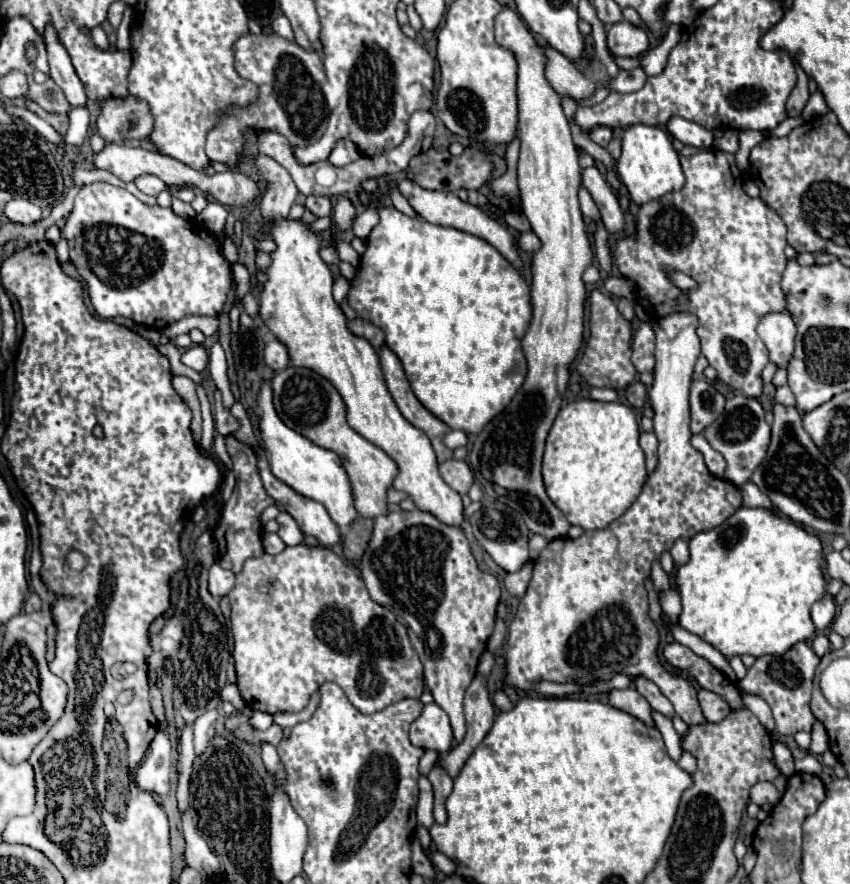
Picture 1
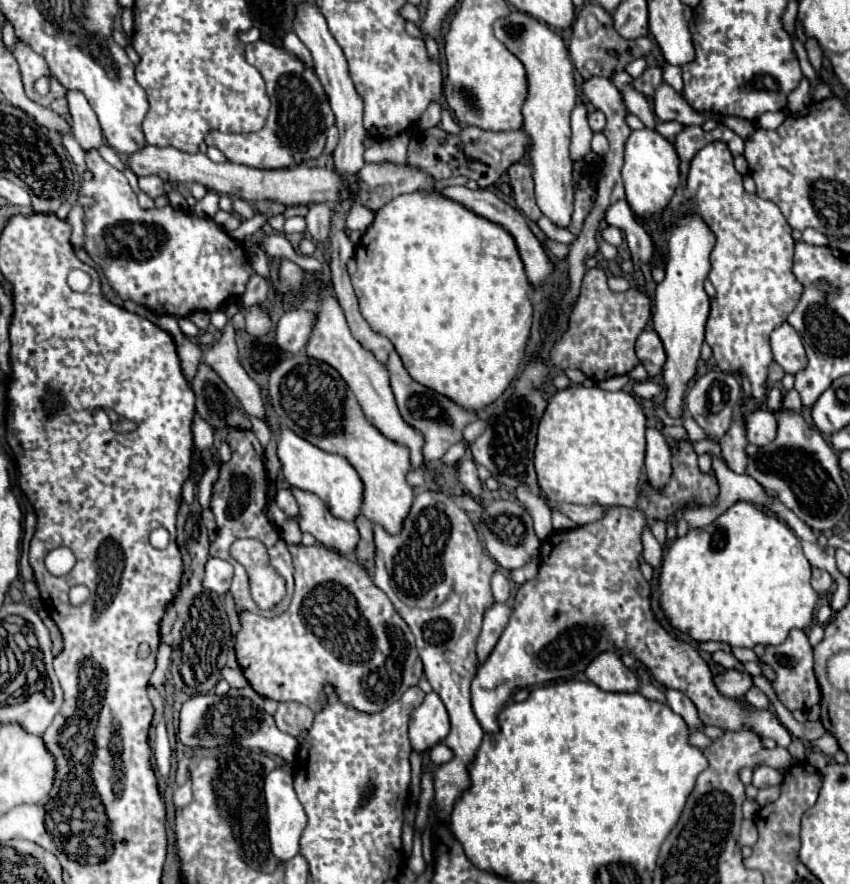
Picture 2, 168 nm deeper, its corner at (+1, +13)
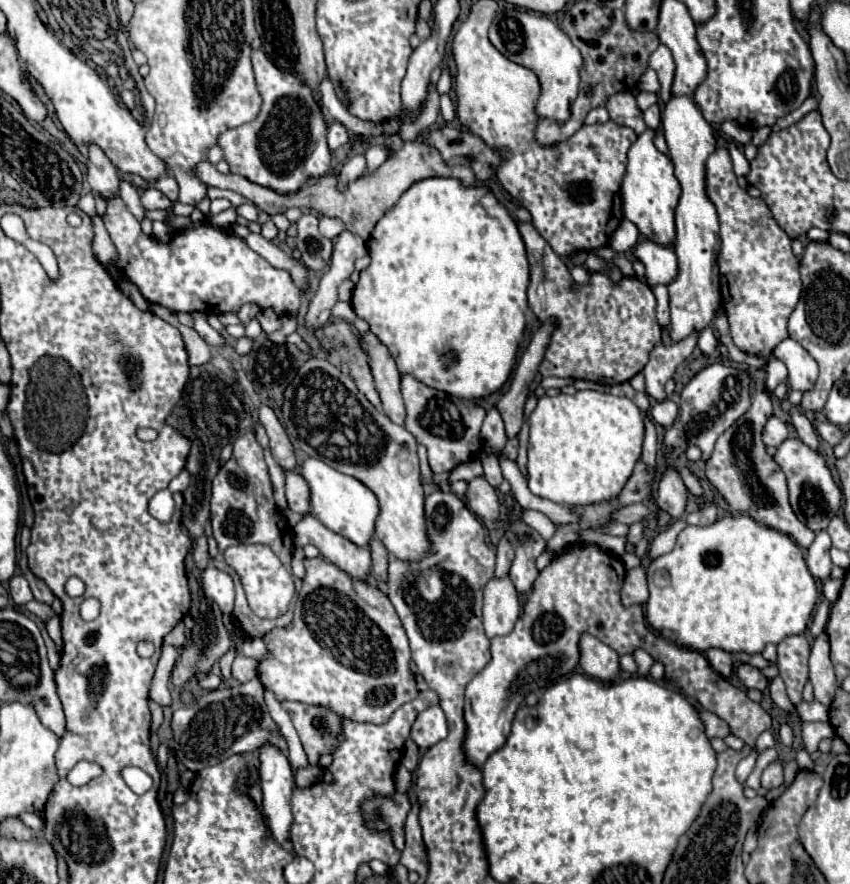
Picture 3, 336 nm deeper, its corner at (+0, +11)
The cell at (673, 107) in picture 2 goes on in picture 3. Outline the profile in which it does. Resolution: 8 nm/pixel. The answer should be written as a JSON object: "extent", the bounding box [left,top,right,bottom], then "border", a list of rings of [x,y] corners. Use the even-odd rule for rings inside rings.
{"extent":[649,45,675,101],"border":[[[659,45],[657,51],[651,55],[649,59],[649,67],[659,75],[661,81],[661,99],[669,101],[671,99],[671,85],[673,85],[673,77],[675,77],[675,63],[673,63],[673,55],[667,49],[667,45]]]}

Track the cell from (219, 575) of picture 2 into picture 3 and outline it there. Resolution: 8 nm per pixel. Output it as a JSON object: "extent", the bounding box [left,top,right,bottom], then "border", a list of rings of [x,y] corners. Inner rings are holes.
{"extent":[201,565,235,615],"border":[[[209,565],[205,571],[201,571],[201,587],[207,599],[215,601],[225,615],[231,615],[235,591],[233,591],[233,581],[227,573]]]}

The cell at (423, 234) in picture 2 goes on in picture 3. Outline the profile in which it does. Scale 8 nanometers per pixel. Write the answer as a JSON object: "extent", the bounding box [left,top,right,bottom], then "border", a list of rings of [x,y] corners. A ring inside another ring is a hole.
{"extent":[351,177,529,399],"border":[[[427,177],[417,183],[413,183],[401,199],[379,219],[375,225],[369,241],[369,253],[371,253],[371,265],[361,273],[359,283],[353,289],[353,299],[351,305],[357,313],[359,319],[365,319],[371,325],[371,331],[375,337],[387,345],[391,351],[393,359],[397,361],[397,367],[401,373],[413,375],[415,379],[423,381],[425,385],[451,393],[461,399],[479,399],[487,397],[493,391],[497,391],[509,377],[515,357],[517,357],[517,347],[525,331],[525,311],[527,311],[527,285],[529,285],[529,263],[525,255],[525,245],[521,239],[521,233],[517,229],[515,217],[507,211],[507,207],[491,193],[487,187],[465,187],[459,179],[453,177]],[[495,217],[511,217],[511,229],[505,231]]]}

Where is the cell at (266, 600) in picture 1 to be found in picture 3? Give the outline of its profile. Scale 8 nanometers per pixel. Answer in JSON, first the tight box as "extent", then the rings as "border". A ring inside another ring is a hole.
{"extent":[259,557,417,723],"border":[[[321,557],[307,559],[305,569],[307,577],[303,579],[293,625],[265,635],[267,647],[271,649],[271,659],[259,665],[259,681],[269,687],[279,701],[289,699],[321,705],[359,723],[387,723],[403,703],[417,697],[409,639],[395,607],[383,591],[351,579],[347,573]]]}

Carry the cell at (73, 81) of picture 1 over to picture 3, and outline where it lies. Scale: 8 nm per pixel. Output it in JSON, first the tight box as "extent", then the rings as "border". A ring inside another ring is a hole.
{"extent":[87,145,121,201],"border":[[[89,145],[87,181],[89,181],[91,189],[95,193],[99,193],[105,201],[109,201],[111,197],[119,197],[121,175],[97,145]]]}

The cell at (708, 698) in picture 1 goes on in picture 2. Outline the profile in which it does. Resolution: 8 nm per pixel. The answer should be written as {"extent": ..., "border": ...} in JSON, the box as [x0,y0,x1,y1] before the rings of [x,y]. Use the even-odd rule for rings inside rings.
{"extent":[714,671,752,699],"border":[[[726,671],[726,675],[714,675],[714,685],[720,695],[726,699],[740,699],[752,687],[750,675],[742,675],[738,671]]]}

